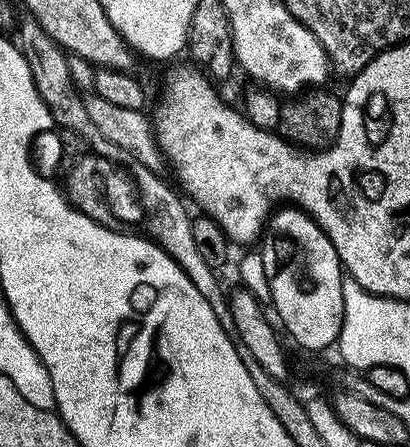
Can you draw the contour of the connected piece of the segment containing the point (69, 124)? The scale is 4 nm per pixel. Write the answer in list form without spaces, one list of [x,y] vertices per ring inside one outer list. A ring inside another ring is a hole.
[[[27,17],[24,20],[24,23],[19,27],[17,46],[27,59],[29,69],[33,73],[33,81],[37,85],[37,93],[41,93],[41,101],[45,101],[55,122],[55,127],[79,134],[84,139],[86,146],[100,160],[108,159],[109,162],[116,163],[119,167],[128,167],[131,170],[131,179],[135,182],[136,189],[139,190],[139,199],[143,202],[144,213],[147,214],[148,232],[146,231],[146,234],[159,244],[159,248],[165,254],[173,257],[173,261],[177,261],[177,265],[181,265],[181,269],[190,277],[193,285],[197,285],[201,297],[205,297],[205,301],[209,301],[213,313],[217,313],[224,329],[229,333],[234,332],[230,300],[225,291],[223,295],[223,287],[219,284],[214,269],[207,264],[208,256],[201,249],[197,249],[196,240],[193,237],[193,215],[187,212],[188,204],[180,197],[174,186],[171,188],[166,183],[167,179],[164,176],[150,172],[149,169],[138,163],[137,157],[133,153],[127,153],[120,146],[113,145],[97,129],[97,126],[93,125],[93,120],[89,117],[89,112],[86,109],[84,96],[76,89],[73,79],[69,75],[67,52],[57,46],[53,37],[49,37],[49,33],[45,33],[45,29],[41,29],[41,25],[36,19]]]

